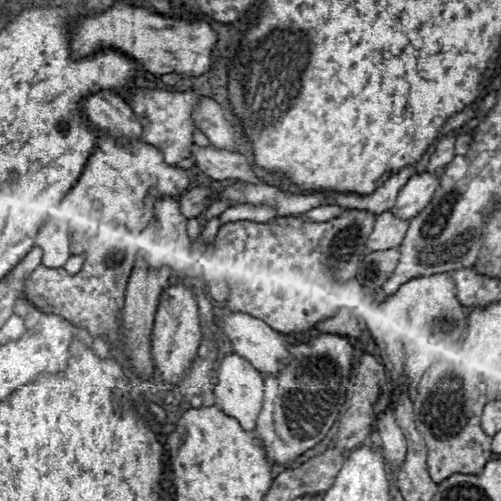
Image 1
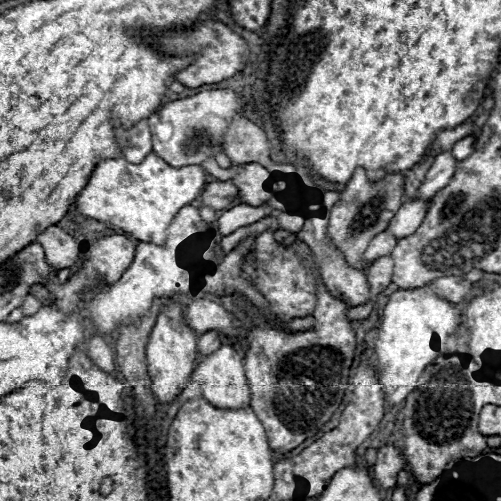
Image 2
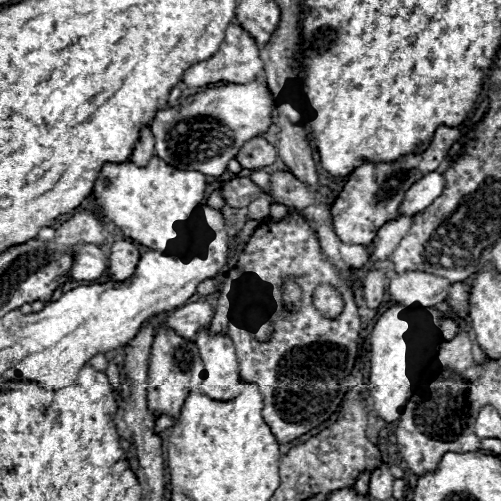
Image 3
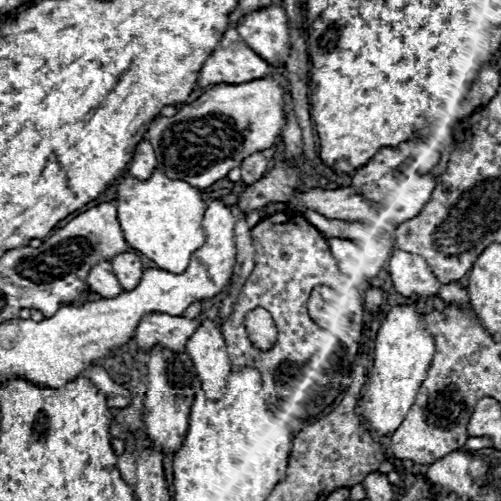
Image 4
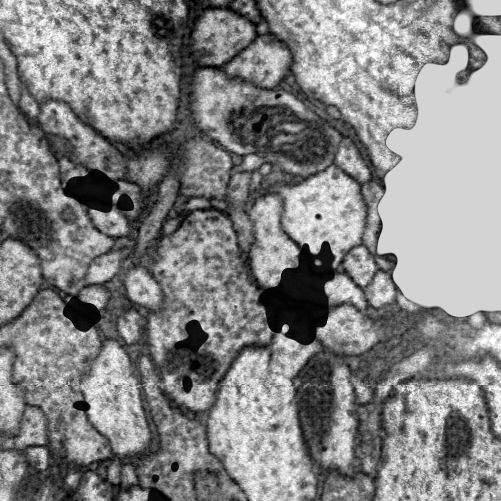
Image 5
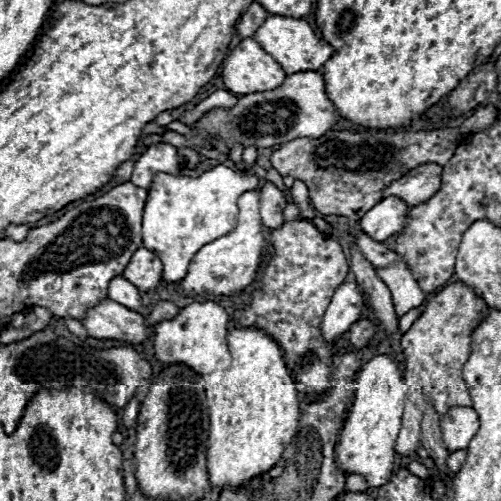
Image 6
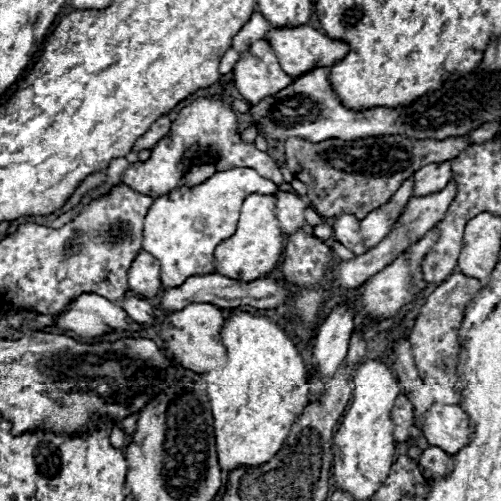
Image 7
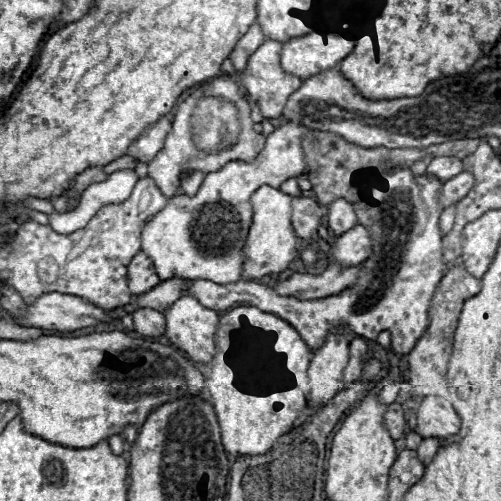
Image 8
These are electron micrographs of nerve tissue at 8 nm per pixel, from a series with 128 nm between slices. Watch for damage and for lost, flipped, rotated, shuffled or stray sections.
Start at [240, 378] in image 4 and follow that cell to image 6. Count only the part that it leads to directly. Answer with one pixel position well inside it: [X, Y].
[254, 406]

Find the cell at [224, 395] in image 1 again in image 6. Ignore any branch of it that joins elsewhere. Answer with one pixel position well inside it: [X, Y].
[199, 336]

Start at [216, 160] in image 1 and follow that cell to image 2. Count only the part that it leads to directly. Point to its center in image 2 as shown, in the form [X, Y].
[256, 186]

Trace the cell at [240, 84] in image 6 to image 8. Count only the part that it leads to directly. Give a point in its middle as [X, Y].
[265, 81]

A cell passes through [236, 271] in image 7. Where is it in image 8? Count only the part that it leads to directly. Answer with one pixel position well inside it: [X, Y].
[271, 245]

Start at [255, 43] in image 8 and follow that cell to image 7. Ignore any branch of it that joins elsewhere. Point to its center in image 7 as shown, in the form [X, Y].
[255, 29]

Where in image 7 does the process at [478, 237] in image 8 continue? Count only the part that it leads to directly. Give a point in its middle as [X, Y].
[483, 243]

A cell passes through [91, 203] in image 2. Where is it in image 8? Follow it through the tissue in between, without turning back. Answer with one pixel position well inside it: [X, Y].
[202, 236]

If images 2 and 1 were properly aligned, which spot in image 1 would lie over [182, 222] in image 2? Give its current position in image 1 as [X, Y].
[176, 221]

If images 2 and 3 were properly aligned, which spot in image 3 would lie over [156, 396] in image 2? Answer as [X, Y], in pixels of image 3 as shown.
[156, 396]

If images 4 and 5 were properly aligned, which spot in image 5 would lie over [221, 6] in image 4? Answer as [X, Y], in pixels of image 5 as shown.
[276, 0]

